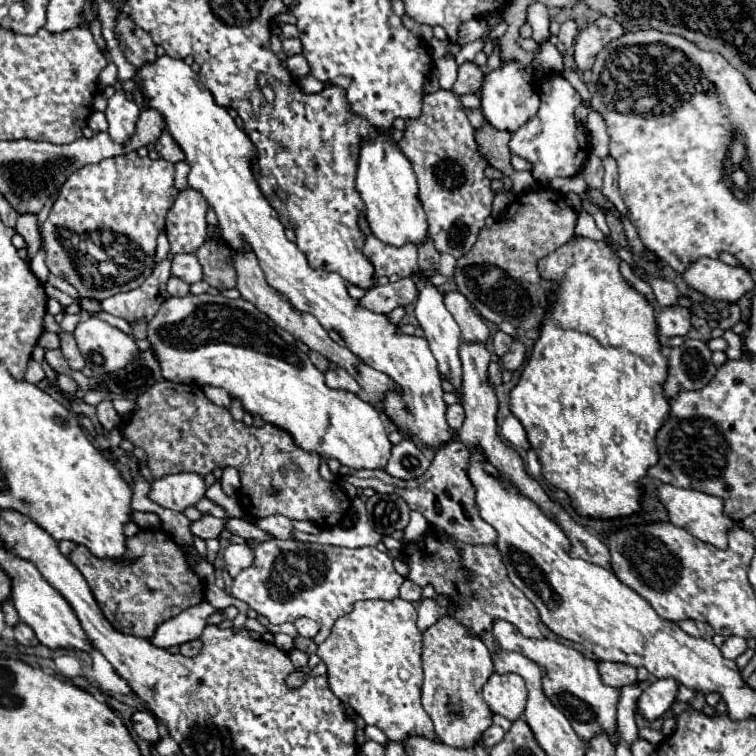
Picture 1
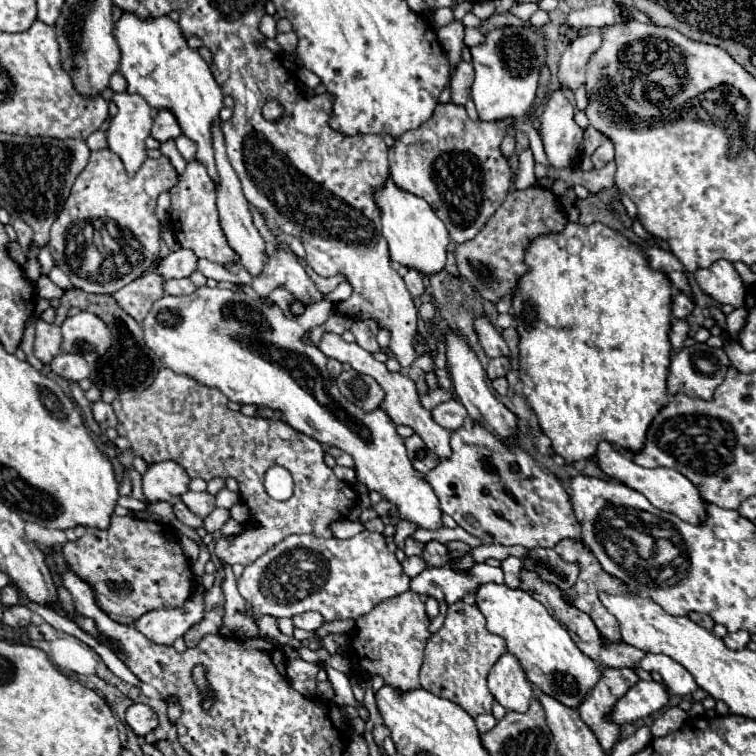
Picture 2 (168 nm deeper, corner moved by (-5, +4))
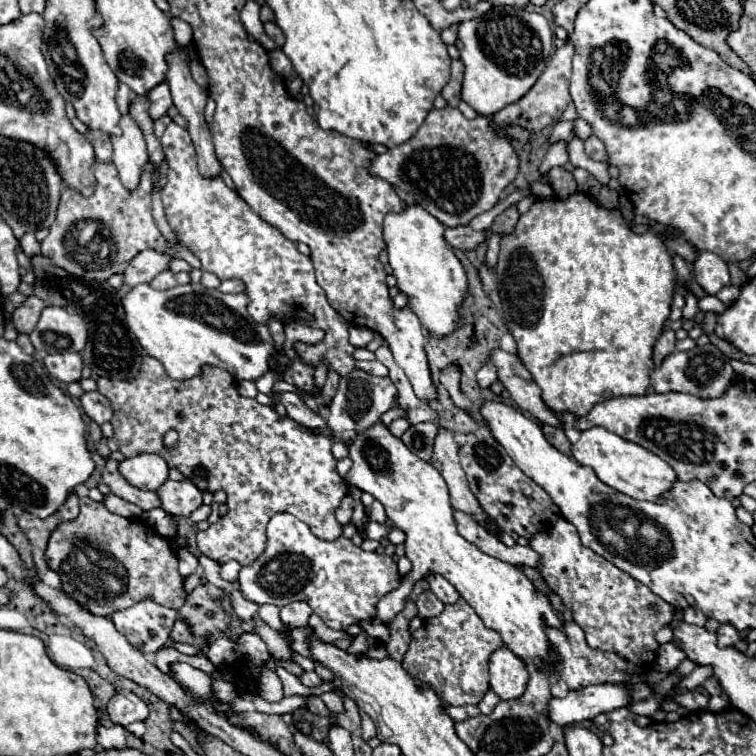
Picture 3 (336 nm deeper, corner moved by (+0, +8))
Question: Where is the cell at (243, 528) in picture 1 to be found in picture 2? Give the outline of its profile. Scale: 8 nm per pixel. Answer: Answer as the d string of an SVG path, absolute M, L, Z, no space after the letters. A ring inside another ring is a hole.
M214 509L206 519L204 519L204 527L206 531L214 533L220 531L220 527L230 519L230 511L228 509Z

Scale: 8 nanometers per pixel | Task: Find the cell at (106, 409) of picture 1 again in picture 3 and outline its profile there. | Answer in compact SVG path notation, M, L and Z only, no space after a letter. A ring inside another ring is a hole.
M85 391L79 401L81 401L85 415L89 419L93 419L97 425L103 425L113 417L113 409L111 409L109 399L105 395L101 395L99 391Z

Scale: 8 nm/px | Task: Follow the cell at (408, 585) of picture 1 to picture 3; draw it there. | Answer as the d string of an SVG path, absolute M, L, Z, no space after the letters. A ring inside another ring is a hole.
M433 575L433 577L429 579L429 587L431 587L431 591L433 591L443 603L457 603L457 599L459 599L457 589L455 589L445 577L441 577L441 575Z

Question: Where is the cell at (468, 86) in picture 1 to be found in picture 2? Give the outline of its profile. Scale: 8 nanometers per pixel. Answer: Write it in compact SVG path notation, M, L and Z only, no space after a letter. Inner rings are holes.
M460 61L460 65L456 67L454 75L452 75L452 101L458 105L464 105L470 97L470 87L474 83L474 67L472 63Z

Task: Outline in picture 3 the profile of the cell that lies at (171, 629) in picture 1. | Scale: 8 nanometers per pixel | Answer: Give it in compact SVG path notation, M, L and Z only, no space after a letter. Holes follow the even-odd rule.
M139 601L137 605L109 615L115 629L141 653L155 653L167 641L173 629L177 611L155 601Z

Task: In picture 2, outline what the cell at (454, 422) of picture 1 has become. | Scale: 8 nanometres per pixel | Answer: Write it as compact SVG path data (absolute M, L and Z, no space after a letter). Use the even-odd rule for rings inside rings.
M450 399L450 401L438 405L438 407L432 411L434 421L436 421L440 427L448 429L448 431L454 431L454 429L462 427L466 415L468 415L468 413L466 413L464 405L462 405L458 399Z

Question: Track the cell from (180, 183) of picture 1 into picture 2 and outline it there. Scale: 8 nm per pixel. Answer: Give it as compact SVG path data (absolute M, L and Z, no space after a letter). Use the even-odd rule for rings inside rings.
M180 135L180 137L176 139L176 147L178 147L178 151L180 151L180 155L184 157L186 163L192 163L192 161L194 161L194 143L192 143L188 137Z

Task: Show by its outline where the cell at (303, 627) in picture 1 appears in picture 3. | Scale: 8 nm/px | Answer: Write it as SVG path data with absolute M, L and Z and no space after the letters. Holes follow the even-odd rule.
M293 601L281 607L281 621L289 621L289 625L305 625L313 609L305 601Z

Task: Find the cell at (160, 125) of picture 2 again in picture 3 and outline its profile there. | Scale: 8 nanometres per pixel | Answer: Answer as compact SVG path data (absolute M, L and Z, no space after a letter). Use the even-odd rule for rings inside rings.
M161 81L159 85L155 85L147 97L151 99L151 109L149 109L149 115L153 119L159 119L161 115L165 115L169 111L169 107L173 105L173 99L171 99L171 93L169 93L169 85L167 81Z

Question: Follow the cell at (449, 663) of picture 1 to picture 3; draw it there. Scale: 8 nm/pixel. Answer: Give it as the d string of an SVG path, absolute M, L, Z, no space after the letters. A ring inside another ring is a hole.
M459 599L413 633L407 653L403 655L403 669L417 681L427 683L445 705L477 705L489 691L489 655L503 645L497 631L487 629L473 607Z

